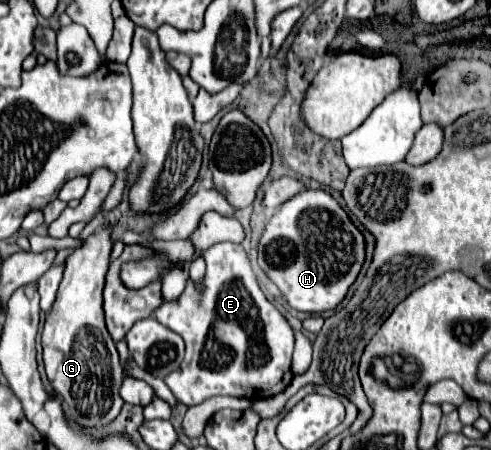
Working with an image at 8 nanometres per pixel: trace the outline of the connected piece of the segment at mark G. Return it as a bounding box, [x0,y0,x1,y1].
[43,228,123,428]

